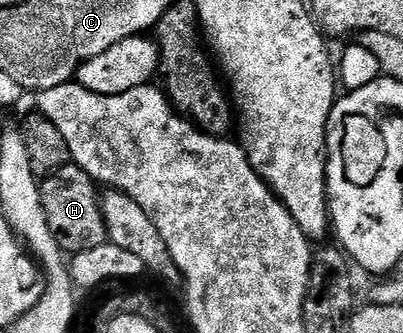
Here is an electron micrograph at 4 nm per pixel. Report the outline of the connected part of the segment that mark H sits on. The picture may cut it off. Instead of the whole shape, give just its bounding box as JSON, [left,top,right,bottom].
[40,163,109,254]

